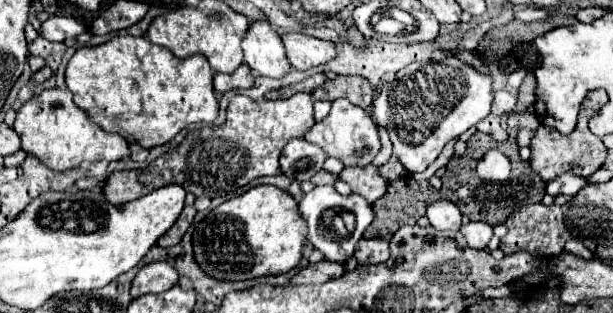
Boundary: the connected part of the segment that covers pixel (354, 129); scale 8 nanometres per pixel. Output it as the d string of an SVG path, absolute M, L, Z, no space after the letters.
M338 98L332 102L330 114L322 122L314 124L310 134L306 134L306 140L320 146L326 156L338 158L344 166L368 166L380 150L378 128L374 126L370 114L354 106L346 98Z

